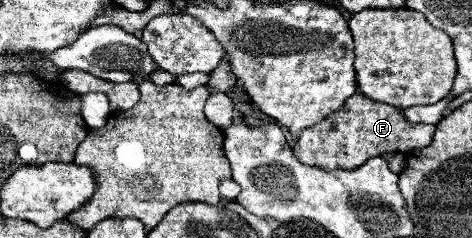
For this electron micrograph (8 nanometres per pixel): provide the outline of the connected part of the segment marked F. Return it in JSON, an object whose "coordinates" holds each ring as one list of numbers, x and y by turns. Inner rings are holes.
{"coordinates":[[353,94,341,110,333,112,319,124,305,128,293,148,293,154,307,166,317,166,323,170,355,170,373,156,385,152,411,152,421,150,431,144,435,126,411,124,403,118,401,110,389,104,369,100,363,94]]}

